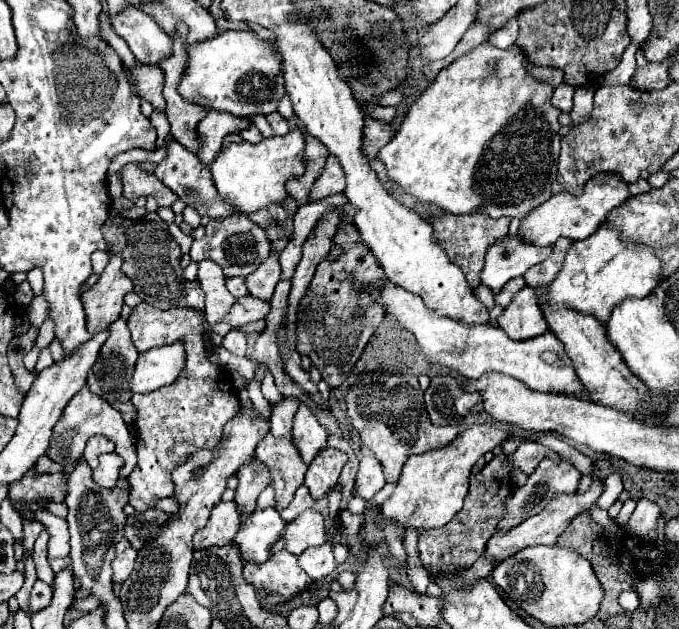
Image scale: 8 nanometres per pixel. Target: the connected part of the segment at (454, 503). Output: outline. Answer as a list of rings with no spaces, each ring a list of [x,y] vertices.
[[[472,425],[464,433],[460,433],[448,447],[434,449],[434,451],[424,453],[424,455],[412,455],[402,469],[402,475],[398,479],[394,493],[382,503],[382,515],[388,517],[390,521],[400,521],[404,525],[404,529],[410,527],[416,533],[444,527],[462,509],[462,501],[468,493],[468,477],[470,477],[474,463],[478,459],[482,459],[488,451],[492,451],[496,445],[500,445],[504,439],[508,439],[508,431],[498,429],[496,425]]]

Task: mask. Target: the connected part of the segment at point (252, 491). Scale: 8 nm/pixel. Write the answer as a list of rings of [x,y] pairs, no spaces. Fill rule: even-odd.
[[[250,461],[236,471],[238,489],[236,489],[236,505],[240,513],[252,513],[256,509],[256,497],[270,485],[268,467],[260,461]]]

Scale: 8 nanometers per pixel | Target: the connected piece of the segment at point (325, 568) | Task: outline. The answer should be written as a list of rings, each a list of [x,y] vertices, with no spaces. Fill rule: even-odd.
[[[324,543],[320,547],[306,549],[298,557],[298,563],[314,581],[322,581],[338,569],[338,563],[336,563],[334,551],[332,551],[332,543]]]

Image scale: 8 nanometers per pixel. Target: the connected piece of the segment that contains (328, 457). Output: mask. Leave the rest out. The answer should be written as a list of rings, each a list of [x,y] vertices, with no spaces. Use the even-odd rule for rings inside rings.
[[[326,447],[324,451],[320,451],[320,455],[308,467],[306,481],[304,481],[304,485],[310,489],[310,495],[314,499],[326,497],[328,489],[332,489],[332,485],[338,483],[340,471],[346,465],[346,461],[348,457],[338,449]]]

